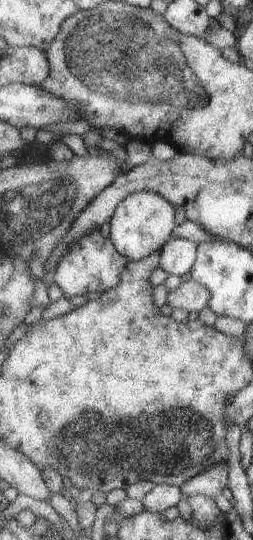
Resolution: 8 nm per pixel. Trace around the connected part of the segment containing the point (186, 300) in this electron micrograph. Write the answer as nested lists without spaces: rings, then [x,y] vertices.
[[[195,279],[183,283],[177,291],[173,290],[170,292],[169,305],[173,309],[187,309],[189,313],[191,311],[201,313],[205,308],[209,308],[211,298],[213,297],[211,288]]]

